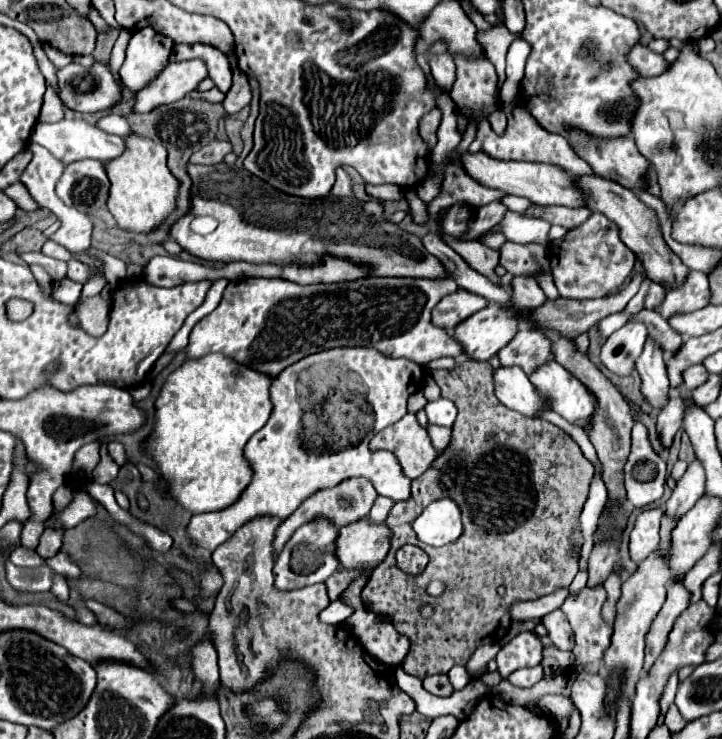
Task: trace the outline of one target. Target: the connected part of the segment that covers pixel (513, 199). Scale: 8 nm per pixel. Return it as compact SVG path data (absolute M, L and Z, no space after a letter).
M506 196L506 198L502 200L502 204L506 204L512 212L524 212L532 202L530 202L530 200L524 200L524 198L520 198L520 196Z

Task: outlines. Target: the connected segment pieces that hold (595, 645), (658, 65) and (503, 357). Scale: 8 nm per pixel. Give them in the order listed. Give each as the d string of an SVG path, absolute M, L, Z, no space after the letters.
M584 588L580 592L580 596L572 598L568 596L566 602L562 604L562 612L568 616L574 634L576 634L576 646L574 646L574 656L576 660L580 660L582 664L586 664L588 672L598 672L598 666L602 662L604 650L610 646L610 636L612 636L612 626L608 622L604 622L602 618L602 606L606 600L606 590L600 588Z
M636 46L630 52L630 64L642 74L642 76L660 76L670 68L670 62L662 56L652 52L646 46Z
M522 328L516 338L498 352L502 366L520 366L526 374L532 374L538 366L552 360L550 340L540 332Z

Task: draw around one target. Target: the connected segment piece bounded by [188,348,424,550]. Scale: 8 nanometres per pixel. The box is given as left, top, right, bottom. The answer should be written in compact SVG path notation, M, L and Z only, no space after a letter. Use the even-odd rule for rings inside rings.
M332 348L310 354L300 362L288 366L272 384L272 404L274 412L268 424L256 432L248 440L248 460L254 470L254 478L246 490L246 494L232 506L220 512L194 514L188 524L190 538L208 550L214 550L222 542L226 542L238 528L242 528L248 520L262 514L274 514L280 518L288 518L308 496L322 488L330 488L340 484L352 476L364 476L372 480L378 494L388 496L392 500L408 500L410 496L410 478L400 472L400 464L392 452L372 452L368 442L374 434L392 426L406 414L406 400L412 392L418 390L424 380L424 366L404 360L404 358L388 358L374 348ZM320 360L332 360L340 364L348 364L360 380L364 380L364 394L356 394L348 390L344 396L344 414L326 414L322 420L322 428L306 428L304 410L296 396L300 372L318 364Z

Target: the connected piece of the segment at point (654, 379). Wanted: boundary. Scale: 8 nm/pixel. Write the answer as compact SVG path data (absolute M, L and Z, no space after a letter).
M646 340L644 352L636 360L636 368L642 376L642 394L654 408L660 408L662 402L670 398L668 394L668 376L666 376L666 362L664 352L656 348L654 340Z

